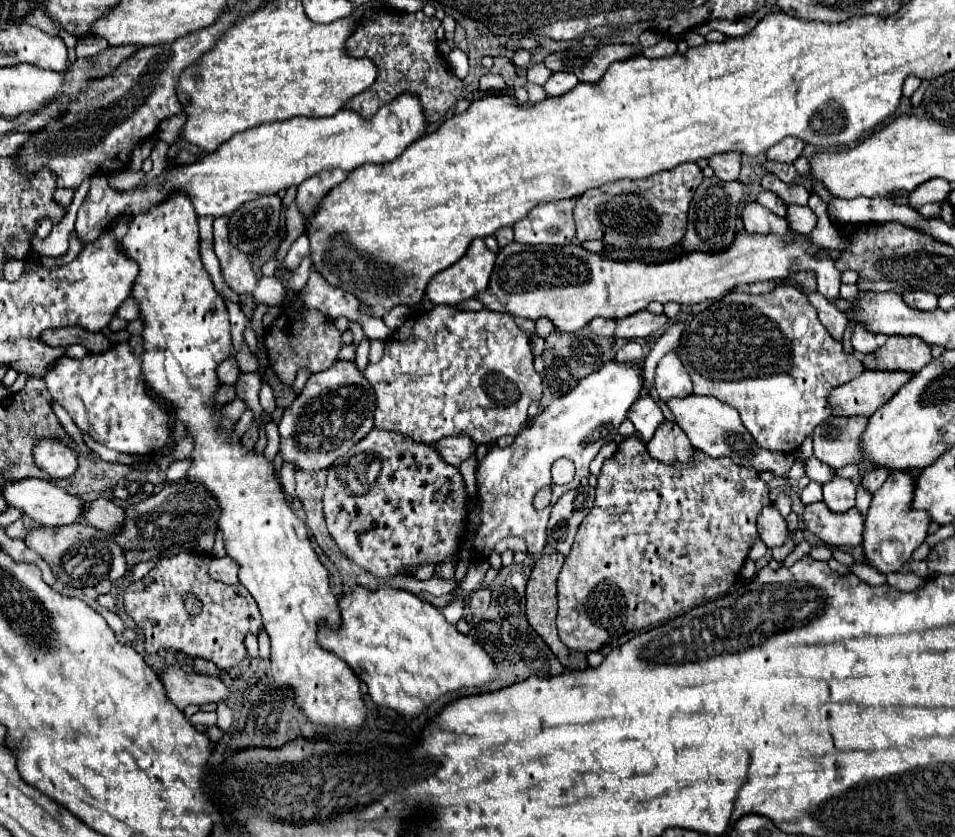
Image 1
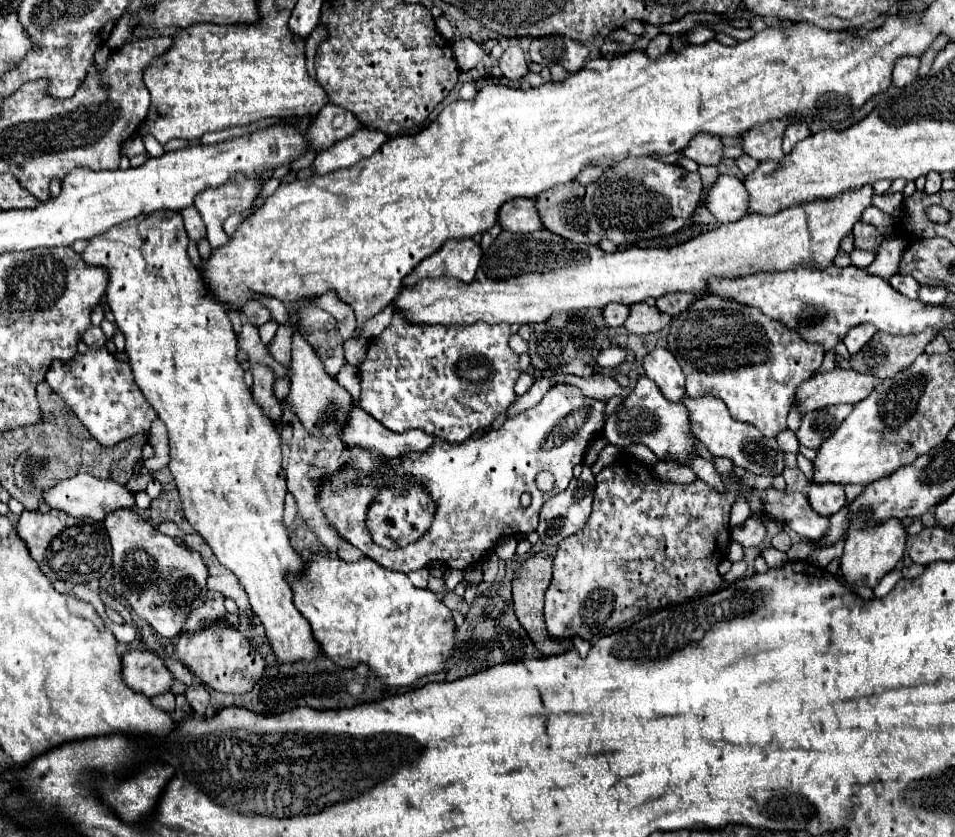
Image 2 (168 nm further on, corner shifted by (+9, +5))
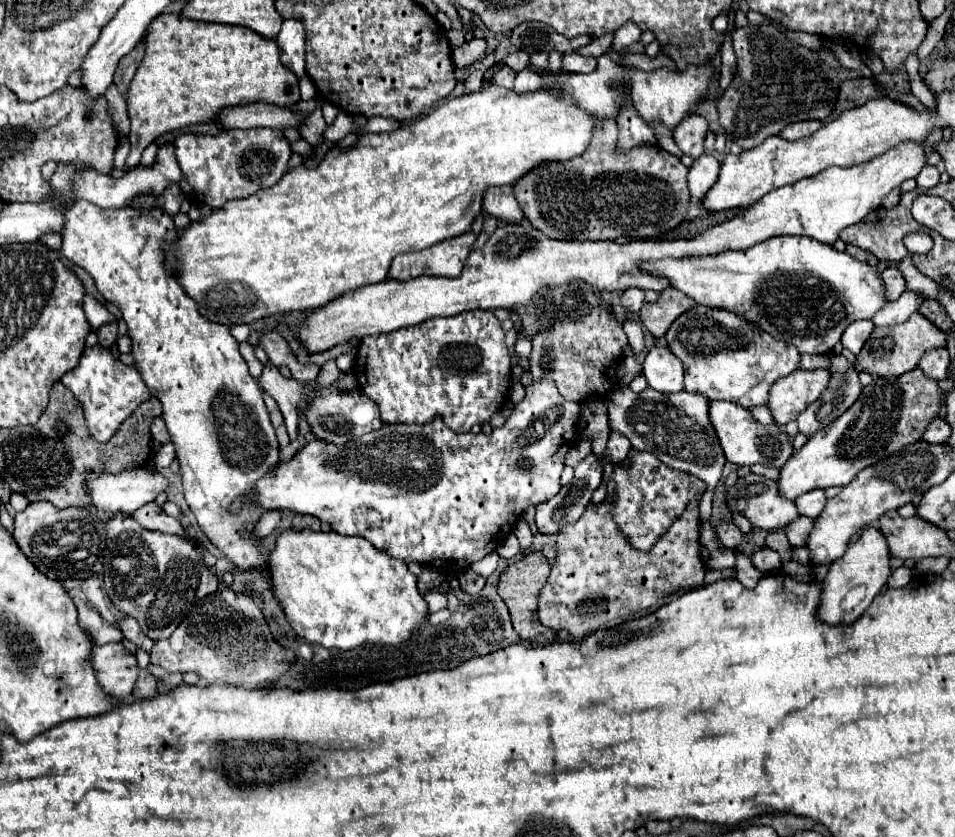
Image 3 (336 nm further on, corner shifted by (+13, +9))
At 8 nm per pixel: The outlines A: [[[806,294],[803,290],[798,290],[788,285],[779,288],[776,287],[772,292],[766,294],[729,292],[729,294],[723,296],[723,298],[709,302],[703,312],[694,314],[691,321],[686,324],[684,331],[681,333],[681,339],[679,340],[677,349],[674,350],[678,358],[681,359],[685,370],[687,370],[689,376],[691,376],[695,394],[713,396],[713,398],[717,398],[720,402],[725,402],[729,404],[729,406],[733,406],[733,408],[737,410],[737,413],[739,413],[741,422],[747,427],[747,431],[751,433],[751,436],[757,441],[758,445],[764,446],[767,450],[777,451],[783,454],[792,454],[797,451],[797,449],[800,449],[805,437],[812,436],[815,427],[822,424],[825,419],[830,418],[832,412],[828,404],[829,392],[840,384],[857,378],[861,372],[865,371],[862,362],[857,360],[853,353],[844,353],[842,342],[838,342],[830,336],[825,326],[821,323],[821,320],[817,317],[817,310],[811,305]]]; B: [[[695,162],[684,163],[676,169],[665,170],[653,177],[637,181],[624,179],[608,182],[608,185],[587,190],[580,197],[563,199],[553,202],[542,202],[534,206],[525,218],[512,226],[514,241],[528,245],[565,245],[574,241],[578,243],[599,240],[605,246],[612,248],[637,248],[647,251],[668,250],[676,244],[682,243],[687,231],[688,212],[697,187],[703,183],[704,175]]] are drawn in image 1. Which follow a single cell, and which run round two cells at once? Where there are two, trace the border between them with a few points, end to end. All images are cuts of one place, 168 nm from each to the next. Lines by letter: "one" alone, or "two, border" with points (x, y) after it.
A: one
B: two, border (577, 198), (572, 210), (575, 227), (574, 238), (576, 240)

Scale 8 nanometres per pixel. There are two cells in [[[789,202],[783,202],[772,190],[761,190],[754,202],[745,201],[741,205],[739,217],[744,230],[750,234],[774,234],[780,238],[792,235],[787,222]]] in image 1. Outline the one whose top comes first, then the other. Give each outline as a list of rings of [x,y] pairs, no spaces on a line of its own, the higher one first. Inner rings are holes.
[[[761,190],[757,194],[758,204],[763,205],[765,208],[768,208],[773,214],[776,214],[778,218],[786,218],[789,202],[783,202],[775,192],[772,190]]]
[[[745,201],[741,205],[739,217],[743,222],[744,230],[750,234],[774,234],[780,238],[792,235],[786,218],[778,218],[768,208],[758,204],[757,201]]]

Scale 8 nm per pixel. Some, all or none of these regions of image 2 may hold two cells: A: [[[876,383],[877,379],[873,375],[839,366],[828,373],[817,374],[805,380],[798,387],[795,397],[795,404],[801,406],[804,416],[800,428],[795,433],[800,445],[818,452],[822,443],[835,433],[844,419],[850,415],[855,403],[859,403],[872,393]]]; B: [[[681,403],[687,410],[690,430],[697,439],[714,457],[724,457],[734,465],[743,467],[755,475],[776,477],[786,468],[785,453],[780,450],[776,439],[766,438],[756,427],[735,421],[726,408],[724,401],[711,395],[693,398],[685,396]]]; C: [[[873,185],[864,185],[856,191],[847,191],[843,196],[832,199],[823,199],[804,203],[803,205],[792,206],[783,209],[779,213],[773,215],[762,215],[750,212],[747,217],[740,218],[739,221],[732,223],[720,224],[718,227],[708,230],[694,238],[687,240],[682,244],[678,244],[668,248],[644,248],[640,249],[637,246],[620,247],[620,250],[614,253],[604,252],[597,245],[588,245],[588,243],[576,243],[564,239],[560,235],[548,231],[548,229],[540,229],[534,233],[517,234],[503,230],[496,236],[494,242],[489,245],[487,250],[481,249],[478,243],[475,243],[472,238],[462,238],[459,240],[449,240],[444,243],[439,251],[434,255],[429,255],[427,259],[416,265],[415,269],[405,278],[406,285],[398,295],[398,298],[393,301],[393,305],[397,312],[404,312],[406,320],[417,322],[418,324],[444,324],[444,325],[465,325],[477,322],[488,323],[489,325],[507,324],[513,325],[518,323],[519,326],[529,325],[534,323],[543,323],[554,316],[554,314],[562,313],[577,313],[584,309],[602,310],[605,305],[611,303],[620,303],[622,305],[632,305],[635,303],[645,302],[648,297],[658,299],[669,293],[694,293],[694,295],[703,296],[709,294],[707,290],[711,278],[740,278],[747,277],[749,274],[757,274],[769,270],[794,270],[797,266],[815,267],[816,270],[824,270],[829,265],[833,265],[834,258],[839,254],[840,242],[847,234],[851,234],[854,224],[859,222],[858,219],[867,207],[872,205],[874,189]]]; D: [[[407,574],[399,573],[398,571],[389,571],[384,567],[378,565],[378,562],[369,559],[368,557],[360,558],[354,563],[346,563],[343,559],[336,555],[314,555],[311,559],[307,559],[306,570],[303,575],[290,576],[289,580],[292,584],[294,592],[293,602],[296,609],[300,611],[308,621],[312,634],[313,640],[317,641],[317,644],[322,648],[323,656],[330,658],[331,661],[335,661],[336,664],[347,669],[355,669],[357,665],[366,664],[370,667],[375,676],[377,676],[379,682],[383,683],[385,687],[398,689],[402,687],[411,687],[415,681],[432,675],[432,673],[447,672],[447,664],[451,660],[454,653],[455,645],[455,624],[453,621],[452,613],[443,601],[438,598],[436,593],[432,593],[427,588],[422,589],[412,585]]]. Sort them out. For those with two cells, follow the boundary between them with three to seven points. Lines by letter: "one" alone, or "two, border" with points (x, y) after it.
A: two, border (852, 406), (848, 403), (833, 404), (803, 413)
B: one
C: two, border (484, 251), (470, 281), (440, 276), (406, 285)
D: one

